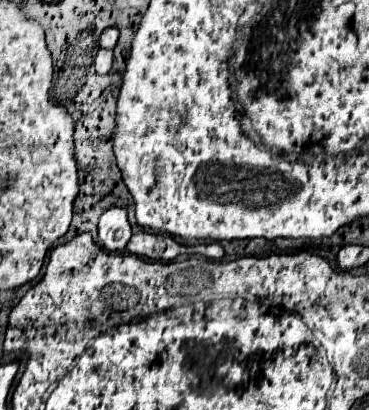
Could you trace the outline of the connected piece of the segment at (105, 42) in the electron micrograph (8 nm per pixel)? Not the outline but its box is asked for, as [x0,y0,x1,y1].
[99,26,119,48]

